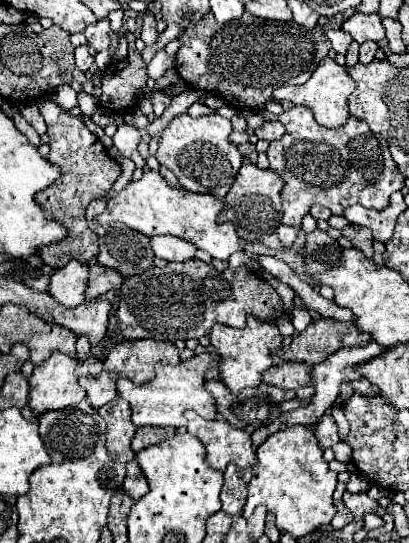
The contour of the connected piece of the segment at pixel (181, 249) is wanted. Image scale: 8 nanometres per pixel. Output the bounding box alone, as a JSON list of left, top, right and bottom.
[151,235,197,261]

